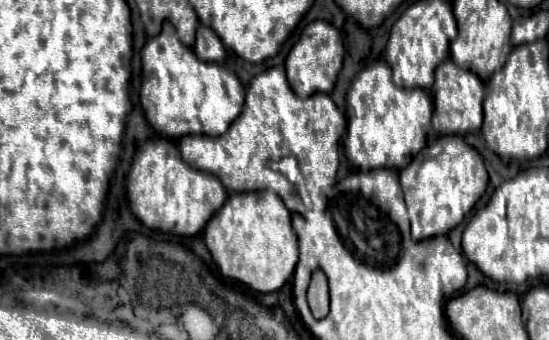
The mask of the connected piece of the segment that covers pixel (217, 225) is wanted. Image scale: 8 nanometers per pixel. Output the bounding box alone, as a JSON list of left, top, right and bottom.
[205,190,298,292]

